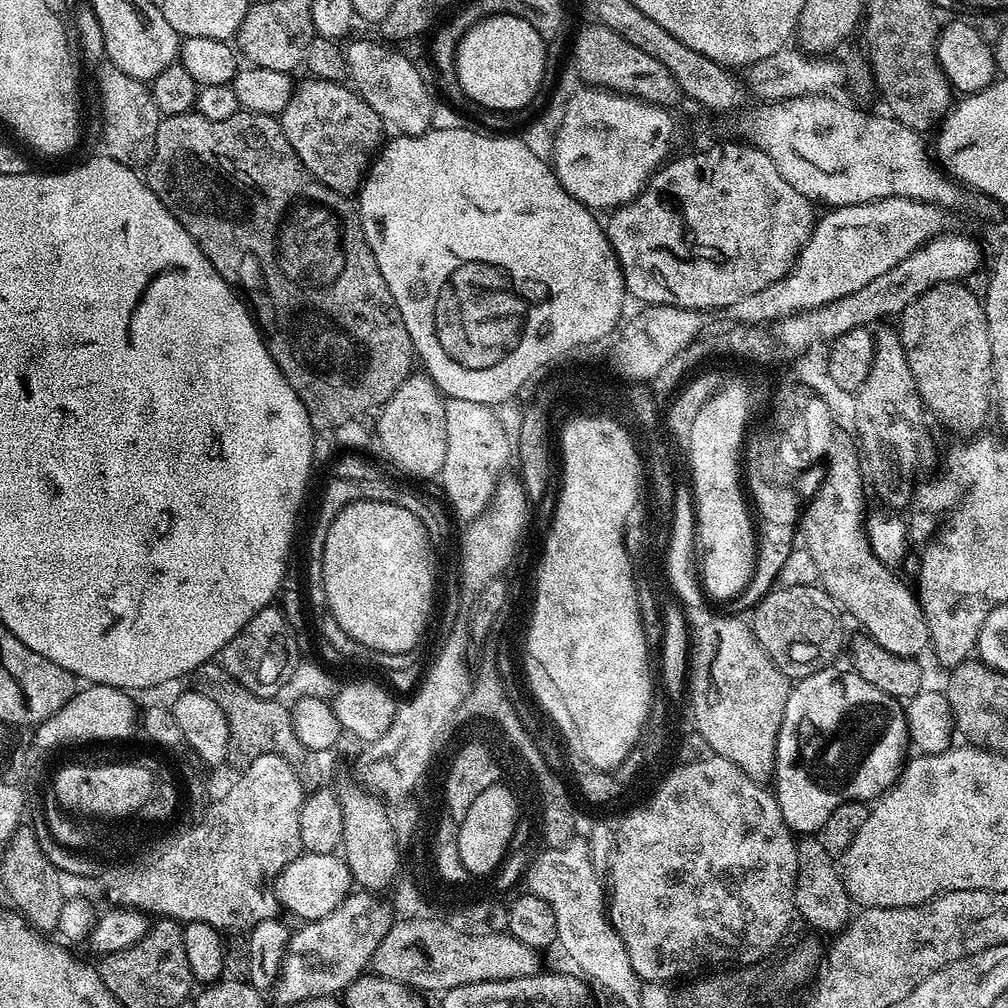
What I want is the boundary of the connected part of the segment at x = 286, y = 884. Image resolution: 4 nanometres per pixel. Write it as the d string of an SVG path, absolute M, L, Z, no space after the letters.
M304 852L301 855L295 856L294 859L278 873L274 881L276 900L280 904L281 909L283 909L285 913L288 911L290 915L297 916L297 921L300 922L326 918L332 910L342 903L345 896L353 891L353 888L354 881L348 869L348 865L336 854Z

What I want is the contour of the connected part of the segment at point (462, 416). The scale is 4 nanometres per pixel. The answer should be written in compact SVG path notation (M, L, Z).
M449 396L444 401L446 410L446 459L443 462L443 469L440 471L438 482L442 484L445 499L450 500L453 515L462 514L464 518L482 514L489 508L496 488L503 479L509 462L511 464L514 456L514 444L505 426L498 418L497 412L491 405L467 401L462 398Z

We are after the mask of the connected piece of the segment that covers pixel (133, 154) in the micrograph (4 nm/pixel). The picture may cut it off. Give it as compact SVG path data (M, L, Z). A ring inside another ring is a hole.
M104 66L96 84L100 87L100 112L104 115L104 148L108 151L105 153L127 168L143 169L152 160L162 119L158 106L154 106L151 87L111 66Z

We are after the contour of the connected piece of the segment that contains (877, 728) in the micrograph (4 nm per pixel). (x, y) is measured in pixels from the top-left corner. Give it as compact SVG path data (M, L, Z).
M840 666L823 668L792 684L792 692L786 702L786 714L782 718L782 726L778 730L776 770L774 773L774 785L776 784L776 788L774 787L774 795L778 802L778 810L782 810L782 818L786 822L786 826L792 829L793 833L819 833L820 827L826 822L826 818L830 818L830 814L834 814L834 810L838 810L838 806L842 806L846 802L858 802L859 800L865 802L875 801L896 783L897 778L900 777L900 769L906 763L904 751L909 751L910 748L908 739L910 720L909 717L904 717L904 708L905 705L901 701L895 700L890 694L882 694L882 690L878 690L878 686L870 686L870 682L866 682L866 678L862 678L851 670L843 672Z

